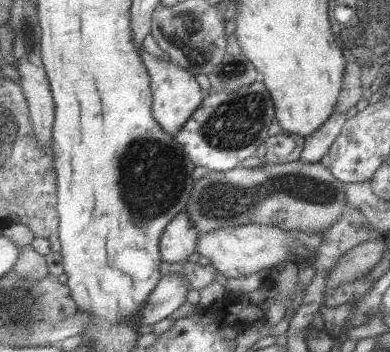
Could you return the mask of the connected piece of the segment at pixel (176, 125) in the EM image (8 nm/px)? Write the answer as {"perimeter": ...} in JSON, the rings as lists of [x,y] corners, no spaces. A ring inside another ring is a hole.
{"perimeter":[[[145,43],[140,48],[140,52],[143,52],[145,65],[152,77],[152,86],[156,99],[156,119],[159,120],[166,132],[176,136],[184,130],[184,127],[187,127],[187,124],[195,117],[195,113],[200,110],[200,107],[204,106],[208,93],[202,89],[202,85],[198,83],[198,79],[192,71],[177,67],[171,62],[157,59],[151,52],[147,51]]]}

